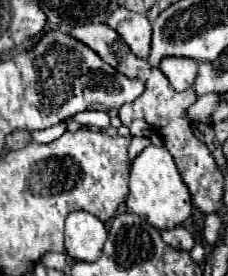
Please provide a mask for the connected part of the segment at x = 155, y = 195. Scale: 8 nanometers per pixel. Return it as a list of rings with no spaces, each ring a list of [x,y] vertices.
[[[149,145],[131,161],[129,175],[129,195],[127,195],[127,211],[147,219],[157,229],[171,229],[181,225],[193,211],[191,195],[187,185],[183,183],[171,153],[165,147]]]

